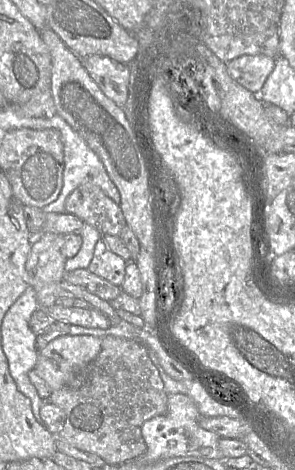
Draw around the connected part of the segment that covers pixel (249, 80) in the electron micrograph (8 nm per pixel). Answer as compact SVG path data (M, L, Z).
M264 54L242 55L227 63L227 71L240 85L258 95L275 62L275 57Z

